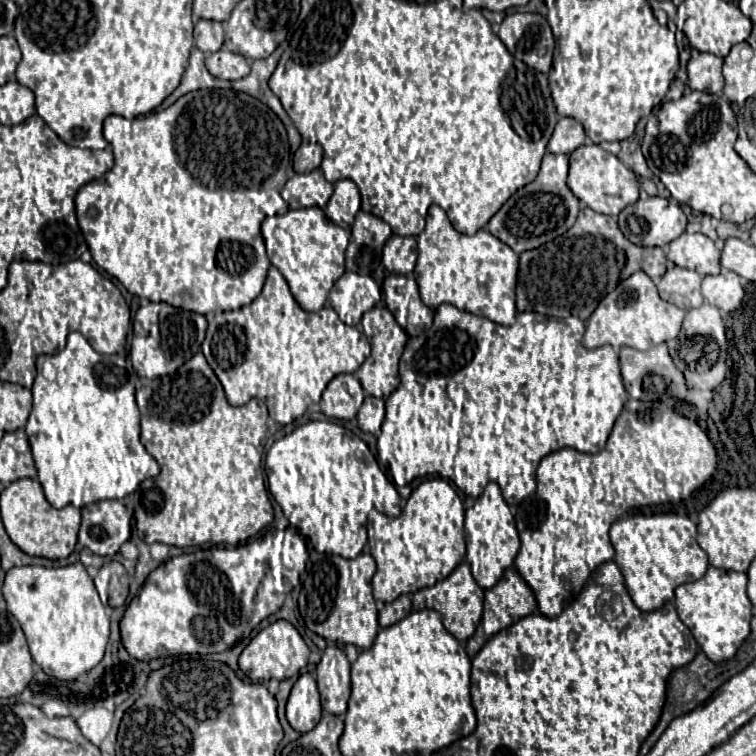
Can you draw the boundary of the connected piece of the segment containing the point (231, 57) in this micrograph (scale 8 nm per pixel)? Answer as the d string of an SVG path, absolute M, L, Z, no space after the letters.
M225 49L209 53L205 57L205 65L207 65L209 73L219 79L235 81L235 79L243 79L245 75L249 75L247 59L243 59L243 55L235 55Z

